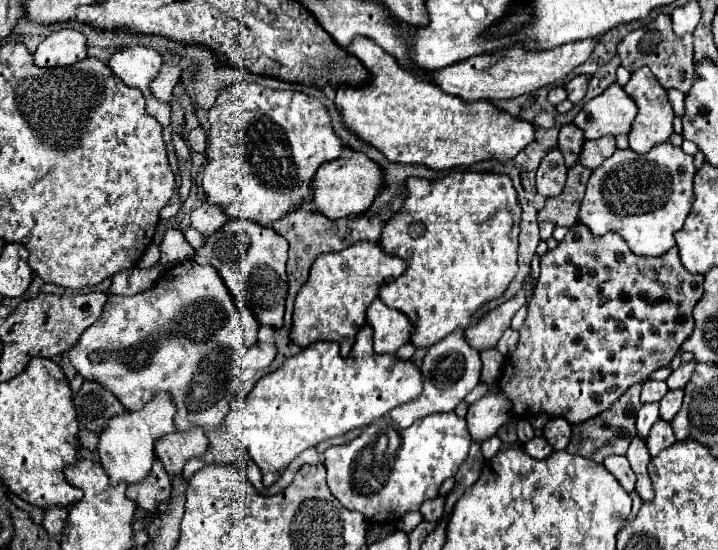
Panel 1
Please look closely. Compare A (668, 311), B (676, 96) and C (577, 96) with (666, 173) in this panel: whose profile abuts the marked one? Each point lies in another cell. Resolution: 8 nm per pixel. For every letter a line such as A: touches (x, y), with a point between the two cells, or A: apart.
A: touches (623, 241)
B: apart
C: apart

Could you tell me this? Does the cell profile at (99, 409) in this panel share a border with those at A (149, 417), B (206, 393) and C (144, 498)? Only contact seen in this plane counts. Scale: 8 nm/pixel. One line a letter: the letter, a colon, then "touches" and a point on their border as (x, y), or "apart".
A: touches (110, 418)
B: touches (108, 390)
C: apart

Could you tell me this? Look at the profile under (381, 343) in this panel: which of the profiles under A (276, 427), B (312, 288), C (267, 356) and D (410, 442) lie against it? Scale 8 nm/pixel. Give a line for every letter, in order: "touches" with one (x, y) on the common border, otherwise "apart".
A: touches (372, 342)
B: touches (368, 309)
C: apart
D: apart

